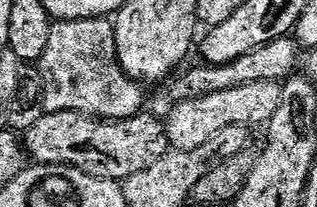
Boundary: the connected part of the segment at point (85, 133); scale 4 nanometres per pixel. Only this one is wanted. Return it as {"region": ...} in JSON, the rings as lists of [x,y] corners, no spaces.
{"region":[[[63,107],[63,110],[60,113],[47,113],[38,118],[30,126],[31,129],[31,149],[29,145],[29,153],[35,156],[34,160],[38,162],[40,165],[71,165],[75,169],[80,169],[83,173],[89,174],[91,177],[101,177],[108,181],[114,181],[116,183],[126,182],[128,177],[132,177],[133,175],[137,175],[141,171],[145,171],[149,168],[150,165],[155,165],[159,162],[160,157],[168,156],[169,153],[169,140],[168,140],[168,131],[161,124],[160,118],[159,121],[155,117],[146,117],[146,115],[140,115],[138,117],[130,117],[129,119],[125,119],[124,121],[109,121],[104,119],[99,115],[88,115],[85,113],[80,113],[78,111],[72,111],[70,108]]]}

